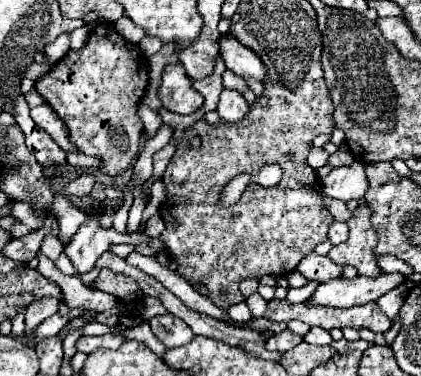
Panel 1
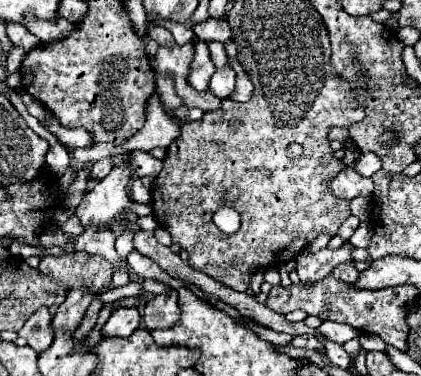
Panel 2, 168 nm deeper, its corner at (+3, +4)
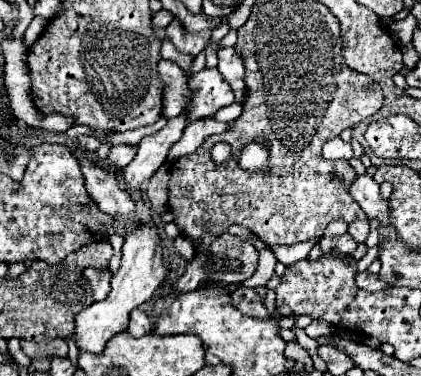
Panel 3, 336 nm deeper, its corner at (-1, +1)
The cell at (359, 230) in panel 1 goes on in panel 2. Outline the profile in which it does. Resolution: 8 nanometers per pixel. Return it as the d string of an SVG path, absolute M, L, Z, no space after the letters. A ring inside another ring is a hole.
M343 244L339 250L319 250L313 254L297 256L297 274L301 282L317 282L325 278L337 264L353 260L349 254L349 244Z

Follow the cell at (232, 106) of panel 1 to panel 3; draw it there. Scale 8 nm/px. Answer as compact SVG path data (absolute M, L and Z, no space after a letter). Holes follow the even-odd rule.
M219 49L219 73L223 75L223 79L231 85L233 91L237 89L245 89L245 81L243 81L243 75L245 75L245 69L243 69L243 63L239 61L239 55L235 55L235 49Z

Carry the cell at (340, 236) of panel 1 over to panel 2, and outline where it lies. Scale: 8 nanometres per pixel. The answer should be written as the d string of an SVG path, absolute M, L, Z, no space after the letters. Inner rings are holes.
M349 216L349 218L341 224L341 228L339 228L339 236L341 236L343 240L349 240L349 238L353 236L353 232L357 230L357 226L359 226L359 220L357 220L355 216Z

